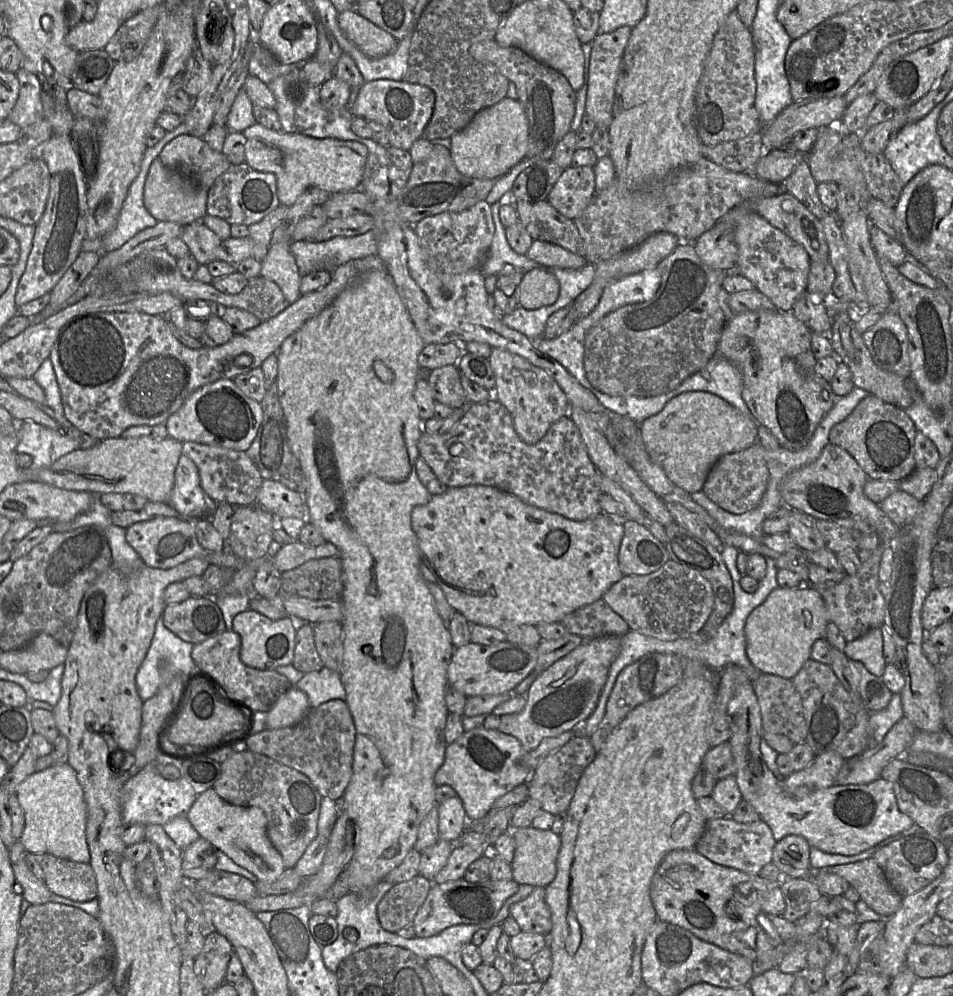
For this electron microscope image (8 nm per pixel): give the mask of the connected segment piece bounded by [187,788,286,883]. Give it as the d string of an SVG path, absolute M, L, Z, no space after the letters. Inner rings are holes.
M209 788L197 796L187 813L187 818L200 837L224 852L237 865L254 874L258 881L272 883L284 873L286 867L281 854L267 836L266 816L261 808L230 804L223 800L213 788Z

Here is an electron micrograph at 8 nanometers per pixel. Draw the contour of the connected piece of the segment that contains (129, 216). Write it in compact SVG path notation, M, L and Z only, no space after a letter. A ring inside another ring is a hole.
M183 119L177 128L166 132L156 145L146 148L140 171L129 186L116 225L101 238L98 253L117 250L140 231L157 224L157 220L145 208L143 201L146 177L152 162L159 156L164 146L182 134L189 134Z

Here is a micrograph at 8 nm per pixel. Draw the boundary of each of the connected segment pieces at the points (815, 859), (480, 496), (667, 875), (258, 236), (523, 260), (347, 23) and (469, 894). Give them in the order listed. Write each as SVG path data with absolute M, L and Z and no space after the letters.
M914 823L912 827L904 830L903 832L890 836L886 838L885 840L881 841L880 843L876 844L872 848L869 848L859 854L851 855L851 856L840 855L840 854L829 854L815 847L811 847L810 857L809 857L810 866L813 869L820 869L823 867L828 867L828 866L849 864L849 863L862 861L870 857L873 857L874 853L881 847L886 846L889 843L895 840L898 840L904 836L916 834L916 832L921 832L921 831L923 831L922 828Z
M483 485L448 487L444 493L432 496L425 505L416 506L411 512L411 527L417 538L420 558L435 576L436 583L450 606L461 613L470 624L493 627L504 633L522 625L537 626L542 623L561 622L566 615L573 611L602 599L604 593L624 576L618 561L620 544L624 535L624 522L626 520L613 520L604 513L585 521L570 520L559 514L526 504L508 492Z
M695 849L668 852L661 860L650 884L650 898L660 921L690 931L699 939L753 963L769 954L776 945L757 921L766 893L778 881L758 874L716 864Z
M280 205L262 220L248 226L249 238L253 241L252 257L261 262L268 253L273 231L287 213L289 207Z
M500 203L491 205L493 221L495 224L495 234L492 245L487 252L487 259L481 266L481 272L486 277L489 275L499 276L502 274L506 264L511 264L516 270L522 271L524 274L541 265L528 258L526 255L521 255L515 252L506 237L505 226L499 216Z
M357 12L338 13L338 24L346 37L369 58L385 57L398 46L396 38Z
M488 878L477 883L458 879L442 884L433 884L412 922L411 926L414 929L415 937L428 938L458 924L484 923L494 918L504 902L514 895L518 889L519 884L513 879L494 880Z

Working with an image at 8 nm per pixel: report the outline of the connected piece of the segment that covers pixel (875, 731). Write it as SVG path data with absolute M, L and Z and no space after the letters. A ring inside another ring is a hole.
M893 694L887 707L878 712L871 712L867 728L869 748L876 747L887 732L903 717L904 710L900 694Z

